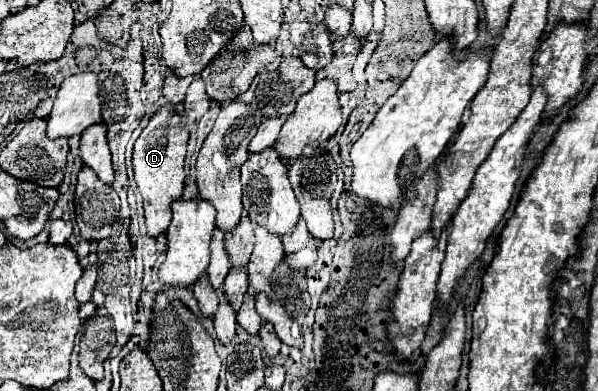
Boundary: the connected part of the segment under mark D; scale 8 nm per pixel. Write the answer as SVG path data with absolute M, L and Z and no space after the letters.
M164 105L154 111L150 123L134 143L134 157L132 157L134 177L144 199L146 227L150 237L158 237L160 233L166 231L172 219L170 205L174 199L182 195L182 189L184 189L184 157L186 157L190 131L180 121L182 117L174 111L174 107Z

